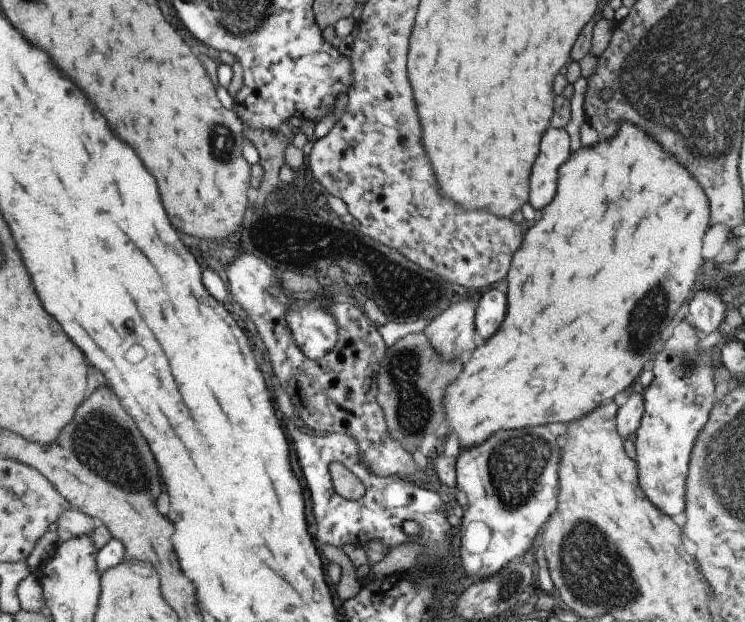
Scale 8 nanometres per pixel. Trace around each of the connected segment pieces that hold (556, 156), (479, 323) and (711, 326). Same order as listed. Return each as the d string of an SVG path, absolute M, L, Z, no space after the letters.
M547 128L539 142L539 154L529 176L529 204L535 210L545 208L555 194L557 168L569 156L569 136L565 130Z
M491 289L480 295L474 307L474 332L481 338L491 336L505 314L505 296Z
M701 287L695 289L691 295L687 310L687 319L700 337L718 329L727 312L719 290Z

